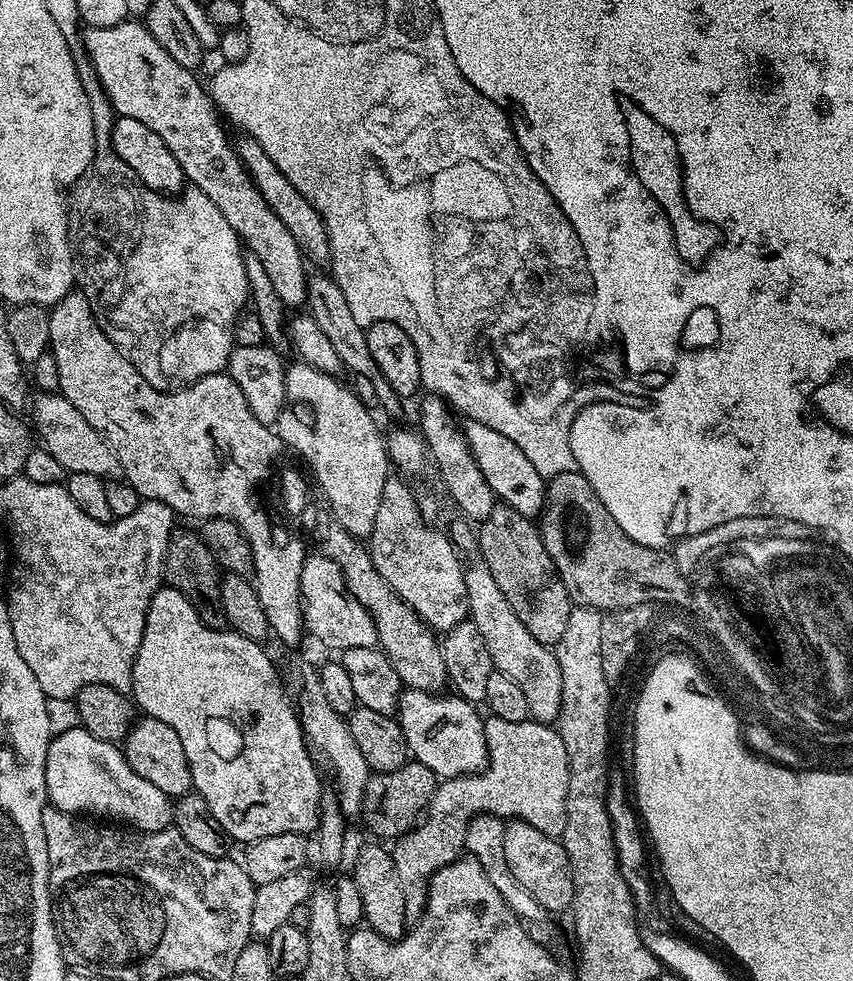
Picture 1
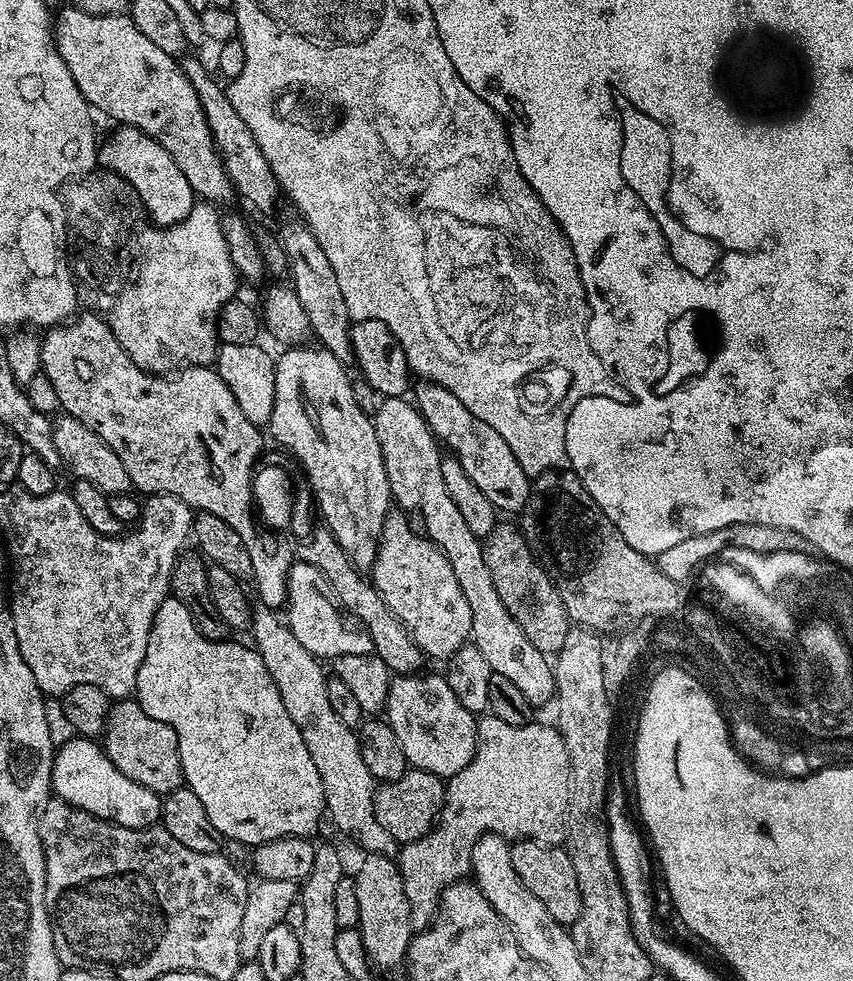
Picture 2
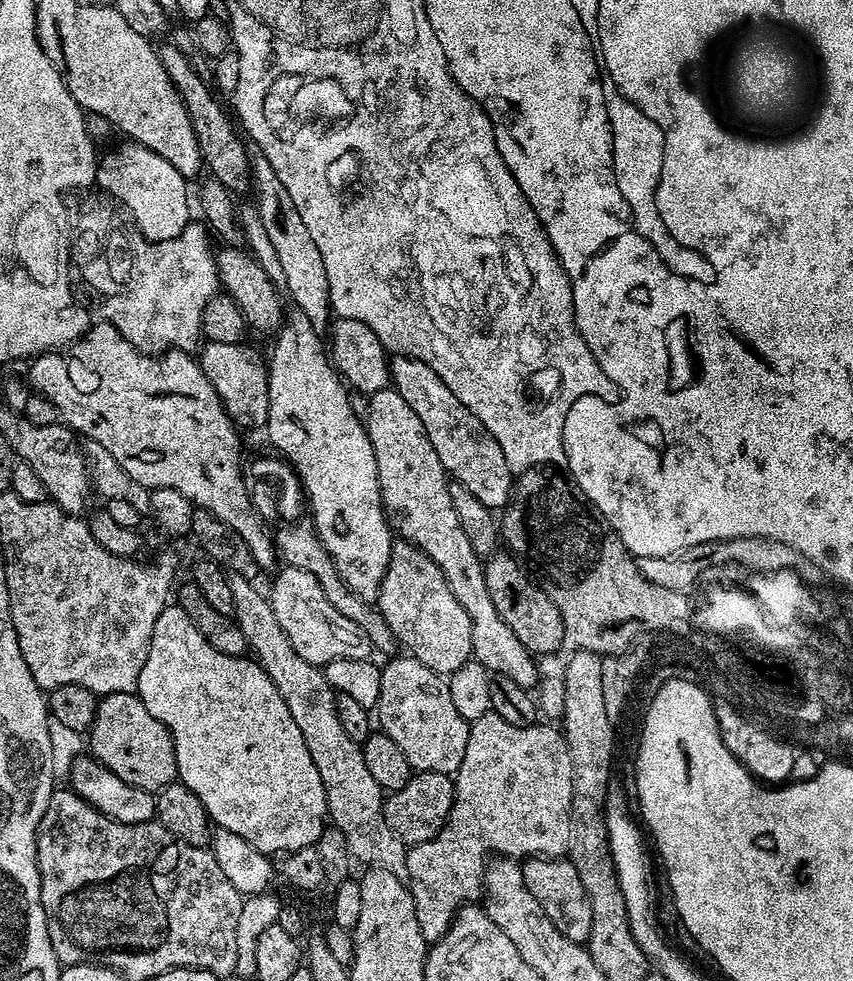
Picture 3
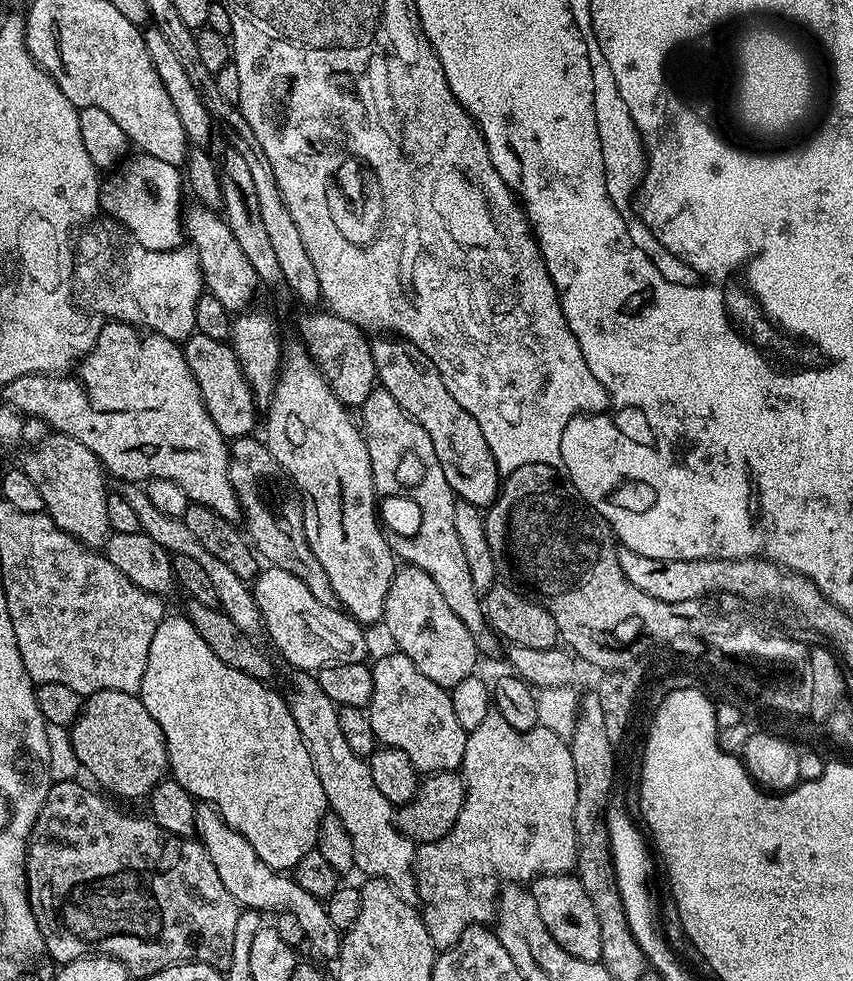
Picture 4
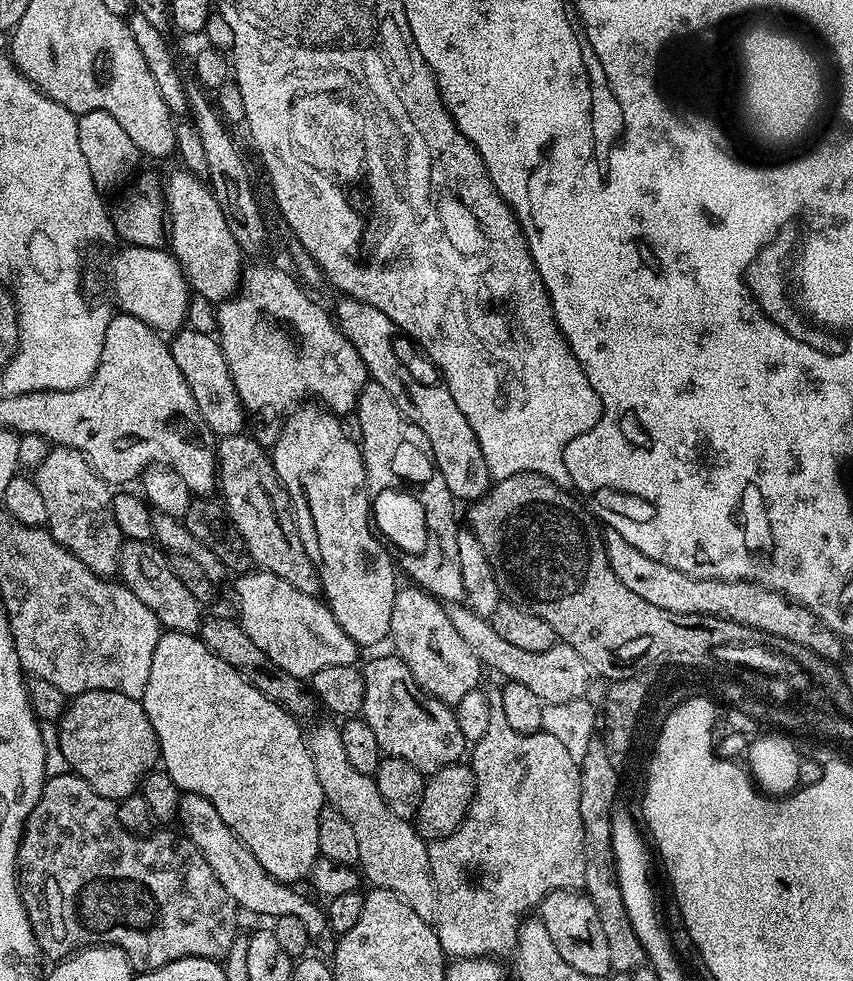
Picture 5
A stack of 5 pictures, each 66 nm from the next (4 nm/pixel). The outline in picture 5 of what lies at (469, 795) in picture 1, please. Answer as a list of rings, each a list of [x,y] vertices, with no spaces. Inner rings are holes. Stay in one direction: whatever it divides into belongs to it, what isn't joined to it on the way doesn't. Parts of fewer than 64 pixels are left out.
[[[494,686],[487,689],[488,701],[490,702],[490,723],[486,725],[486,734],[475,741],[470,759],[470,767],[476,779],[476,793],[472,799],[472,804],[468,807],[466,818],[450,834],[441,840],[433,840],[428,844],[428,869],[432,875],[432,881],[436,887],[436,897],[438,898],[438,910],[434,927],[438,934],[438,942],[442,946],[445,957],[467,958],[469,956],[482,956],[485,958],[504,958],[504,955],[511,953],[516,946],[518,930],[522,921],[529,915],[528,912],[535,909],[543,900],[546,894],[551,892],[570,892],[580,890],[584,887],[586,878],[586,858],[584,857],[584,847],[582,846],[582,810],[578,810],[580,801],[580,766],[574,758],[570,756],[570,751],[562,746],[558,739],[543,730],[534,734],[518,734],[518,730],[511,728],[506,723],[506,714],[502,711],[502,694],[500,688]]]

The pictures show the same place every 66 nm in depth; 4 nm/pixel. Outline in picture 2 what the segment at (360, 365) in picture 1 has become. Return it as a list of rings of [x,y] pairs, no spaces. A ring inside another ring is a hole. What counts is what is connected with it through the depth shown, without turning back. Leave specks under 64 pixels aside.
[[[284,220],[274,235],[280,242],[286,261],[286,276],[290,287],[298,294],[298,302],[302,302],[302,310],[306,310],[308,327],[313,337],[317,336],[319,347],[330,350],[334,358],[348,366],[353,363],[350,330],[353,319],[346,310],[346,298],[342,298],[342,290],[338,287],[338,278],[330,266],[330,258],[326,258],[322,246],[318,246],[318,238],[307,224],[296,220]]]

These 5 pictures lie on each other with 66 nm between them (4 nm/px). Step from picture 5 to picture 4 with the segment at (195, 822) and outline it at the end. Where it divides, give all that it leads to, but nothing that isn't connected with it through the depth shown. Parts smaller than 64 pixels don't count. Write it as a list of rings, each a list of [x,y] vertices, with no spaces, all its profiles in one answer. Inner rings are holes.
[[[196,804],[195,835],[206,850],[210,862],[214,862],[214,870],[218,870],[222,886],[226,886],[226,890],[234,894],[241,909],[261,914],[294,914],[305,930],[307,947],[312,947],[324,960],[335,961],[339,957],[342,933],[334,926],[334,922],[330,922],[325,901],[314,898],[314,894],[306,894],[306,890],[302,890],[302,886],[298,886],[291,875],[266,866],[266,862],[262,862],[262,858],[254,854],[254,846],[250,846],[250,842],[246,842],[246,838],[242,838],[238,830],[228,825],[211,804]]]

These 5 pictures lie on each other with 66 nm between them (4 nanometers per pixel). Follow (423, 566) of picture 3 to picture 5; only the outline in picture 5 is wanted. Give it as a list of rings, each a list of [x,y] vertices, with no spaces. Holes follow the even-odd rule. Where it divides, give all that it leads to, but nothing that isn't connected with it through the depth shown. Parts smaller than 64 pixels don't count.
[[[419,586],[401,587],[394,598],[394,610],[390,613],[390,644],[393,644],[395,655],[406,662],[410,674],[418,682],[418,686],[428,695],[438,698],[443,704],[455,706],[470,690],[480,683],[482,665],[480,659],[466,646],[466,641],[454,630],[454,622],[450,622],[448,609],[435,596]]]

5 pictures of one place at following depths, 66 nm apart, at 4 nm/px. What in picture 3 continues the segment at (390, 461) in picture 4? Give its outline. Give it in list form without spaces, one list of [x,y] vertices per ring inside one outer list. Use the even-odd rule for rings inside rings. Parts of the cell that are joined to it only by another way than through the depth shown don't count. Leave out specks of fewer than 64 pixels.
[[[391,386],[369,396],[369,404],[366,427],[370,446],[374,446],[374,458],[378,462],[380,497],[389,513],[398,512],[404,519],[400,524],[399,535],[409,544],[414,544],[424,551],[438,566],[438,570],[442,570],[450,590],[454,590],[454,598],[458,598],[462,610],[466,610],[466,614],[470,616],[474,659],[488,669],[489,673],[510,678],[523,688],[535,689],[542,676],[541,670],[536,669],[537,657],[528,652],[526,646],[522,646],[522,642],[518,642],[514,630],[510,630],[510,626],[506,626],[506,622],[498,618],[498,610],[494,610],[494,602],[490,602],[490,590],[486,590],[484,577],[484,560],[474,550],[474,546],[470,546],[470,538],[466,538],[466,530],[462,530],[462,522],[458,522],[458,510],[454,510],[454,502],[450,502],[450,477],[444,471],[434,446],[430,446],[430,438],[426,438],[426,426],[422,426],[418,414],[410,410],[410,402],[406,402],[406,398],[402,398],[402,394],[398,394]]]

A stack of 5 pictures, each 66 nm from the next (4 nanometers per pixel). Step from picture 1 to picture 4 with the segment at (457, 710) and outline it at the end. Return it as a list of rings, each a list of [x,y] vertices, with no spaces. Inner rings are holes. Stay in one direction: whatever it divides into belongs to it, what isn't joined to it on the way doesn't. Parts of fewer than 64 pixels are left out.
[[[392,650],[389,656],[380,656],[376,664],[371,665],[374,678],[374,694],[367,706],[370,726],[374,726],[374,734],[381,745],[402,750],[410,762],[414,762],[416,771],[421,774],[433,772],[456,772],[463,765],[466,754],[466,738],[468,733],[458,723],[458,717],[454,715],[454,706],[449,689],[438,686],[438,682],[430,682],[426,674],[422,674],[398,650]]]

